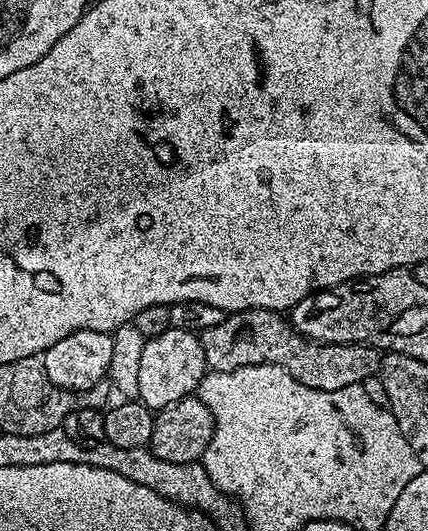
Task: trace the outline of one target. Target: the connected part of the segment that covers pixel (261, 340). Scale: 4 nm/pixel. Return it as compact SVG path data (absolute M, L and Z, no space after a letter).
M250 308L244 312L232 312L224 315L217 326L209 326L200 336L199 341L205 350L205 362L212 372L228 372L241 370L241 366L257 366L258 364L276 364L285 369L297 382L309 386L313 390L342 390L345 386L362 384L363 380L376 375L381 363L381 352L370 344L319 344L316 340L305 338L291 325L286 315Z

